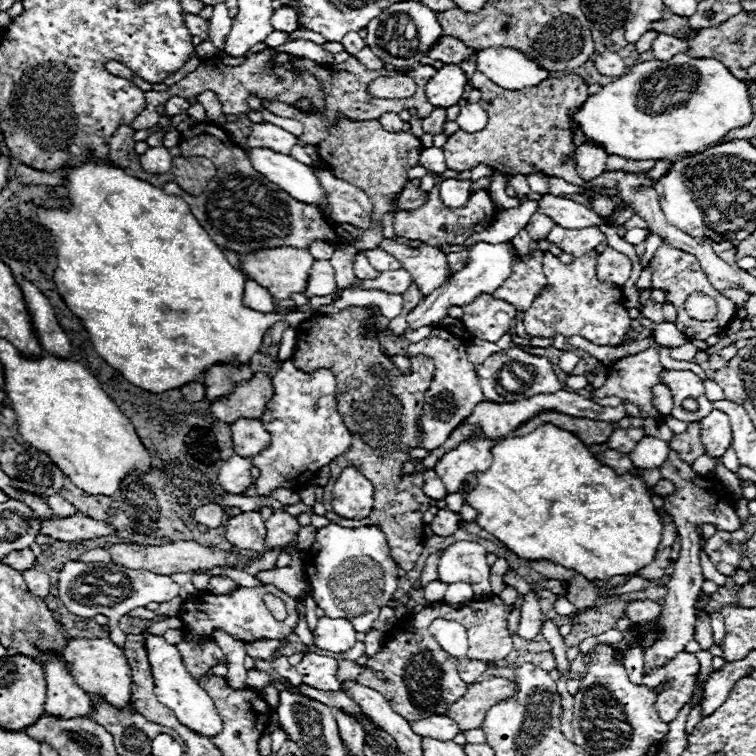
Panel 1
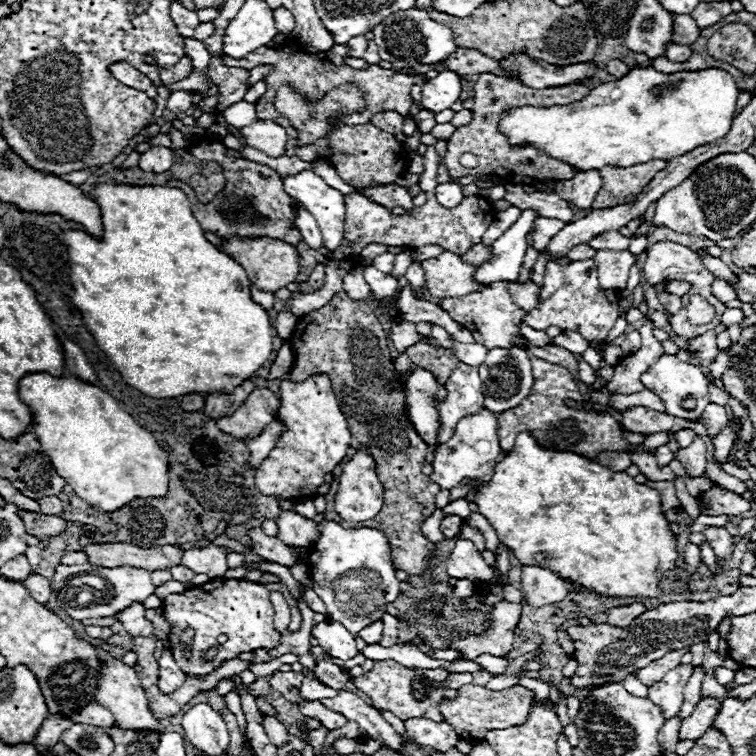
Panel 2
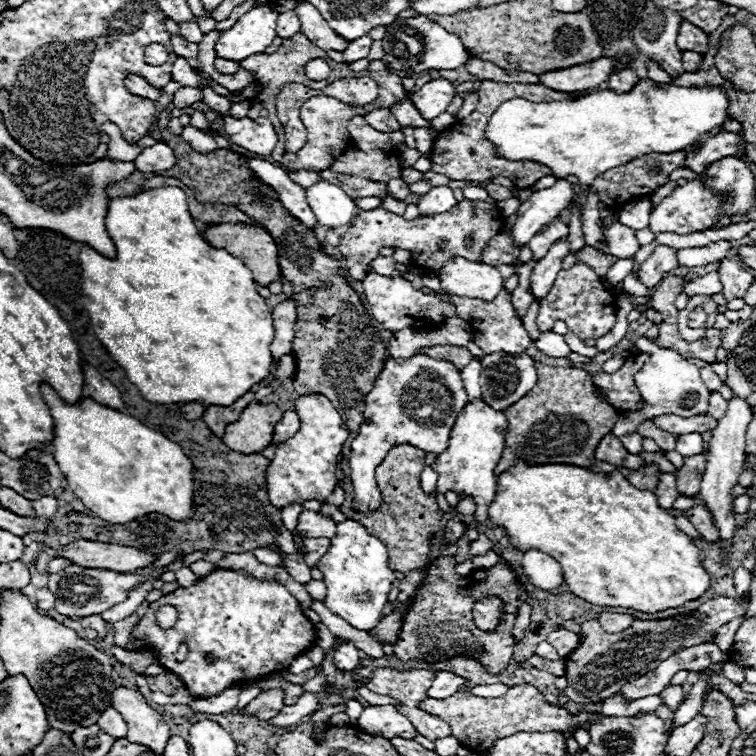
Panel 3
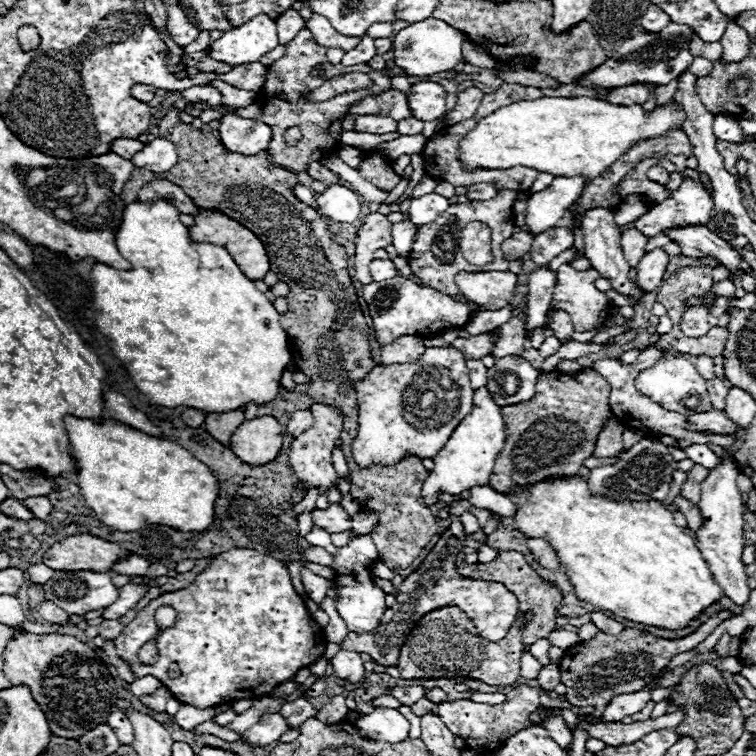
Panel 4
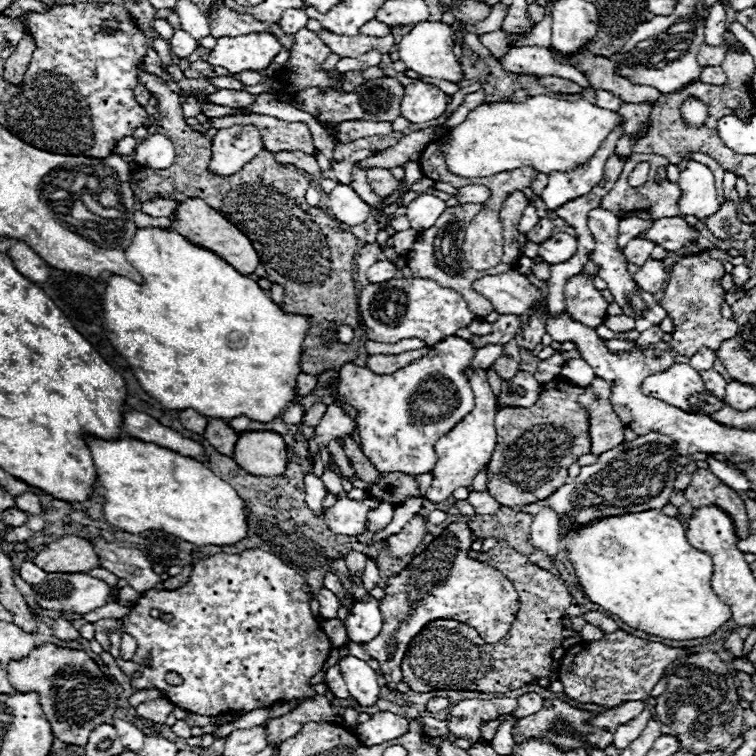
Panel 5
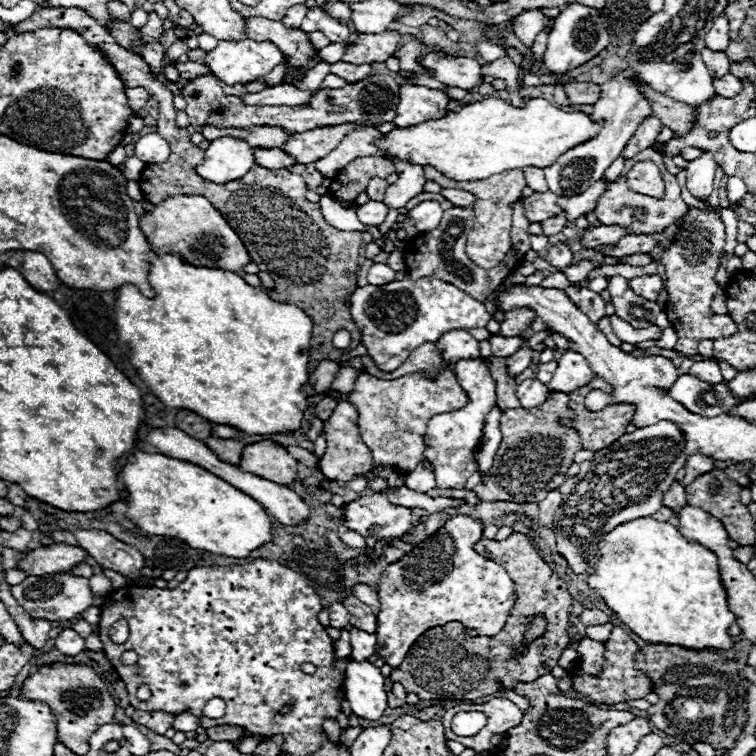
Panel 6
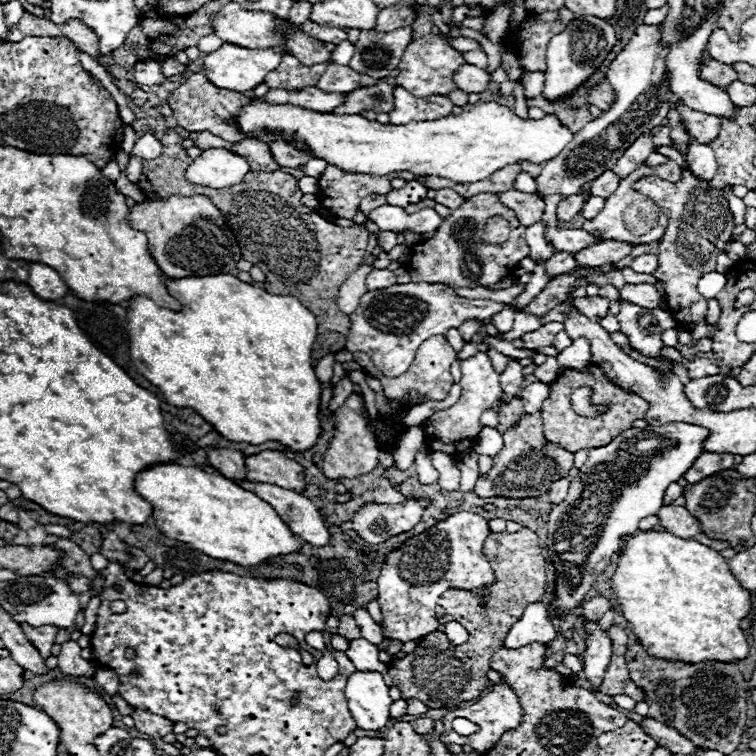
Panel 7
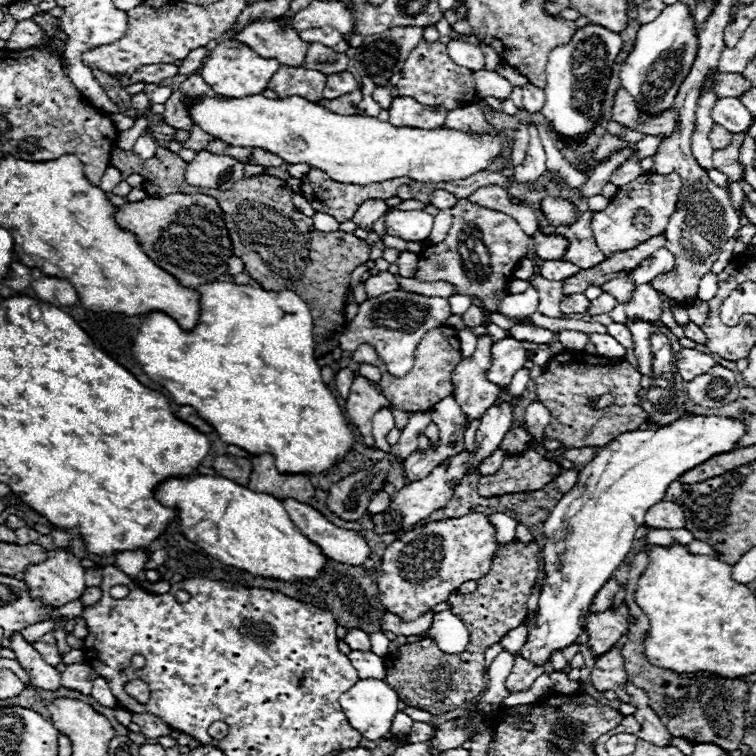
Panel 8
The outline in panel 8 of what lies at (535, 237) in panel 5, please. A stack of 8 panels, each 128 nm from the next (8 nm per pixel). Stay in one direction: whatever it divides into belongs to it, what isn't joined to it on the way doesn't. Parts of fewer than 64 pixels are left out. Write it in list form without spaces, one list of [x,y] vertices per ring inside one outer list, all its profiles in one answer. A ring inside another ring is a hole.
[[[626,146],[626,148],[618,150],[616,154],[608,156],[602,164],[598,164],[598,166],[596,166],[596,170],[592,172],[592,176],[588,178],[588,182],[582,186],[582,194],[584,194],[584,196],[588,196],[588,198],[590,198],[590,196],[600,194],[600,192],[602,192],[602,188],[604,188],[604,184],[608,182],[610,174],[612,174],[620,164],[624,164],[624,162],[632,156],[632,152],[634,152],[634,148],[632,148],[632,146]]]

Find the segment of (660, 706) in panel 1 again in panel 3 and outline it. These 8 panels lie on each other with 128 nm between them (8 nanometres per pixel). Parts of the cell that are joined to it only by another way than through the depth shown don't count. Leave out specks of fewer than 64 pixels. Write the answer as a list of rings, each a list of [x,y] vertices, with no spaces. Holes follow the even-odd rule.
[[[666,686],[662,692],[660,692],[660,698],[666,706],[670,706],[670,709],[674,712],[678,706],[682,704],[684,700],[684,692],[680,686]]]

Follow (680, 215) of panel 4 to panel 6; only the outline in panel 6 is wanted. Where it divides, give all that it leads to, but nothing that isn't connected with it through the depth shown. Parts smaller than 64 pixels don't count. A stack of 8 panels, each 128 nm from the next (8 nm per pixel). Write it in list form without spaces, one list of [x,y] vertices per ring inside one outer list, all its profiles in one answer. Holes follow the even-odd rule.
[[[702,152],[696,160],[690,160],[686,170],[688,170],[688,190],[692,192],[692,196],[704,200],[710,196],[712,192],[712,182],[714,182],[714,174],[716,174],[716,160],[710,152]],[[592,226],[592,228],[584,230],[582,244],[588,246],[588,248],[600,246],[600,244],[616,244],[616,240],[620,240],[622,236],[626,236],[626,232],[622,228],[616,228],[616,226]]]

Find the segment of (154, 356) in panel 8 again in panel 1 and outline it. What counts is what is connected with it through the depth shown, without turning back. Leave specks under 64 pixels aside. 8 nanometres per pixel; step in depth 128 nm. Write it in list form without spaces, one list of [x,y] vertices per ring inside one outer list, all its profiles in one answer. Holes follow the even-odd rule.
[[[86,162],[80,168],[66,168],[66,170],[62,170],[62,174],[66,176],[66,190],[68,190],[70,204],[64,210],[38,210],[40,222],[50,228],[50,232],[52,232],[56,244],[58,244],[58,248],[56,248],[58,250],[58,268],[56,268],[56,280],[54,282],[56,282],[56,288],[60,290],[62,298],[66,300],[66,304],[72,306],[70,310],[84,322],[84,328],[88,330],[96,352],[112,368],[120,370],[120,374],[130,384],[134,384],[134,386],[138,386],[142,390],[148,390],[148,392],[162,394],[166,390],[182,388],[182,386],[186,386],[190,382],[198,382],[198,378],[214,364],[232,364],[234,368],[238,368],[240,364],[248,364],[250,358],[262,348],[264,334],[274,323],[281,321],[282,318],[289,318],[290,327],[296,328],[303,320],[316,313],[314,311],[292,311],[287,314],[266,314],[242,306],[244,284],[246,284],[248,278],[226,260],[222,248],[208,236],[208,232],[200,226],[200,222],[190,212],[190,206],[180,196],[174,196],[174,194],[170,196],[162,188],[152,186],[152,184],[148,184],[144,180],[138,180],[138,178],[126,174],[122,168],[106,166],[106,164]]]

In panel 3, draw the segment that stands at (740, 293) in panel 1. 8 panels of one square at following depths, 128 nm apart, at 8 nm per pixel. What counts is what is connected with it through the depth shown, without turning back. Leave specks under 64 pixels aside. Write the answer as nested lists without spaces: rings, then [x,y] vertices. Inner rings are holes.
[[[710,272],[706,276],[700,276],[692,282],[686,284],[684,292],[688,296],[694,296],[694,294],[716,294],[716,292],[722,292],[722,282],[720,282],[720,276],[718,272]]]

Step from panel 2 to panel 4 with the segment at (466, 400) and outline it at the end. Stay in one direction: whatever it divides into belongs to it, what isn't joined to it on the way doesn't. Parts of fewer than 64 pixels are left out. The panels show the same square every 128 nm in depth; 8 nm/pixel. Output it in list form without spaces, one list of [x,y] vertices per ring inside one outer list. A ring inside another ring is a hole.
[[[468,360],[466,366],[468,366],[469,378],[474,390],[487,383],[487,368],[482,364],[482,360]]]

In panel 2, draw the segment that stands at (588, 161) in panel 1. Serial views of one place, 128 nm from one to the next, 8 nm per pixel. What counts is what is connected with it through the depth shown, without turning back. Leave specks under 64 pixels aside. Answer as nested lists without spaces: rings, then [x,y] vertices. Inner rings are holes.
[[[598,170],[576,172],[572,180],[564,180],[557,185],[552,182],[540,182],[541,190],[554,189],[562,200],[574,204],[578,210],[592,210],[592,202],[600,192],[600,186],[602,178]]]

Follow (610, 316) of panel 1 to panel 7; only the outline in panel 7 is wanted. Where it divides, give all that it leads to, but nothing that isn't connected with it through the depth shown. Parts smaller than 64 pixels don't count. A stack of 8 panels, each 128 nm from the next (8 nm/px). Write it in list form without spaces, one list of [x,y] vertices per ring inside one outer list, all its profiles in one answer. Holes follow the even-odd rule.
[[[588,296],[588,298],[574,298],[572,304],[584,316],[588,316],[590,320],[596,320],[596,318],[604,318],[608,314],[610,300],[608,298],[602,298],[602,296]]]

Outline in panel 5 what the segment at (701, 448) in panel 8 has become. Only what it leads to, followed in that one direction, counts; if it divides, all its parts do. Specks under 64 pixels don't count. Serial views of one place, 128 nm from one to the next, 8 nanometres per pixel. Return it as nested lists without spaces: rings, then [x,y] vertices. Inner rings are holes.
[[[660,432],[640,434],[632,442],[622,442],[616,448],[598,456],[598,462],[584,466],[580,476],[570,484],[564,484],[550,496],[550,506],[560,516],[560,526],[578,528],[588,526],[596,520],[614,518],[622,514],[660,510],[668,504],[674,492],[678,452],[670,436]]]

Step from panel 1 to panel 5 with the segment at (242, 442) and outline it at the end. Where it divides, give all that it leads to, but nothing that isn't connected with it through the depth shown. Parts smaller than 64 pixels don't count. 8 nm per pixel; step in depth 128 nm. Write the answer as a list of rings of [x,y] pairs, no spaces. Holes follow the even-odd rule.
[[[316,402],[306,414],[304,414],[304,424],[306,426],[316,426],[318,422],[320,422],[320,418],[324,416],[324,412],[326,412],[326,404],[322,404],[322,402]]]

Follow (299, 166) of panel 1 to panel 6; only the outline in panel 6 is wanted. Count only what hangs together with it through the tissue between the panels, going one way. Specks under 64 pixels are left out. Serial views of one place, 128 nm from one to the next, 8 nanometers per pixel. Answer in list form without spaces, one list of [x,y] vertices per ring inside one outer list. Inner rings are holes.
[[[370,200],[370,202],[366,202],[364,206],[360,206],[360,208],[356,210],[356,214],[358,214],[358,220],[360,220],[362,224],[380,226],[380,224],[386,220],[386,216],[388,216],[388,206],[386,206],[384,202],[374,202],[374,200]]]

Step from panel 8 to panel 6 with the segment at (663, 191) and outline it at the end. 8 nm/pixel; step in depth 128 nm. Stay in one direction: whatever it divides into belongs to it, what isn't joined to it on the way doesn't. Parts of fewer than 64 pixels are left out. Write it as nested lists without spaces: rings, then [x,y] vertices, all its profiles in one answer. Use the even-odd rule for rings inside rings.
[[[648,148],[648,150],[640,152],[640,154],[636,154],[634,158],[625,161],[622,176],[618,178],[616,184],[612,184],[612,186],[600,196],[598,206],[594,208],[594,212],[596,212],[598,220],[600,220],[600,224],[604,224],[604,226],[622,226],[622,228],[626,228],[626,234],[634,234],[634,236],[638,236],[638,234],[662,232],[664,228],[668,228],[670,224],[674,224],[678,218],[682,218],[686,210],[688,210],[688,204],[684,204],[684,200],[680,198],[680,186],[678,186],[676,176],[666,170],[666,166],[664,166],[664,162],[662,162],[662,156],[660,156],[656,150],[652,150],[652,148]],[[642,160],[652,160],[652,162],[656,162],[656,166],[660,168],[660,172],[662,172],[662,176],[664,176],[664,182],[666,182],[666,194],[664,194],[664,198],[662,198],[662,200],[656,200],[654,204],[636,204],[636,192],[632,192],[632,190],[626,188],[626,174],[630,172],[635,163],[642,162]]]

